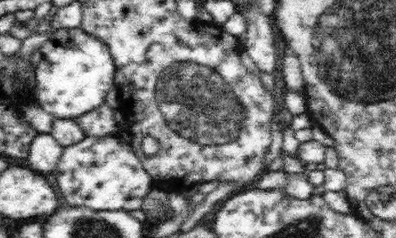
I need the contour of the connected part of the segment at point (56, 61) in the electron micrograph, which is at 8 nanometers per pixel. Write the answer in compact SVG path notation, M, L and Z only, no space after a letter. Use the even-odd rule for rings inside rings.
M82 28L54 30L39 48L42 60L33 70L34 97L42 108L62 118L72 119L104 103L107 92L114 88L115 60L106 41L86 33Z

